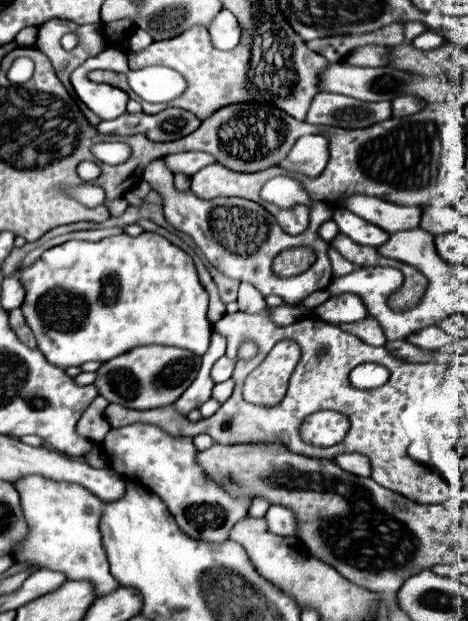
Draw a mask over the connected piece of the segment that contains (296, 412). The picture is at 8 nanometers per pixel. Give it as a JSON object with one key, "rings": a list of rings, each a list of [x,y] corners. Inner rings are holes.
{"rings":[[[264,309],[262,313],[247,314],[242,311],[224,315],[218,323],[214,323],[214,331],[220,333],[226,343],[226,355],[230,359],[236,359],[236,369],[234,369],[234,381],[236,389],[232,397],[208,419],[191,422],[182,413],[174,409],[174,405],[152,409],[152,411],[136,411],[128,409],[116,403],[110,403],[104,411],[104,419],[110,423],[110,427],[124,427],[132,423],[154,423],[166,429],[172,435],[188,435],[196,437],[200,433],[208,433],[216,443],[232,445],[232,443],[282,443],[294,453],[302,453],[308,457],[326,457],[334,459],[338,453],[346,451],[360,451],[368,455],[372,463],[372,479],[392,491],[398,491],[406,495],[412,501],[418,503],[444,503],[450,499],[450,485],[448,481],[434,469],[414,461],[408,455],[408,445],[410,445],[410,433],[406,423],[414,419],[416,409],[422,407],[424,393],[432,385],[442,385],[442,380],[434,375],[435,363],[410,363],[400,357],[394,357],[392,353],[384,351],[384,347],[373,347],[366,345],[356,335],[350,335],[342,331],[338,325],[326,323],[322,319],[305,316],[304,319],[280,327],[269,317],[270,309]],[[290,339],[296,341],[302,355],[300,361],[291,375],[286,399],[276,405],[276,407],[258,407],[252,403],[246,403],[242,399],[242,383],[248,377],[250,371],[254,371],[264,357],[278,341]],[[244,341],[254,341],[260,349],[260,353],[254,359],[238,359],[238,347]],[[362,363],[382,363],[390,371],[390,379],[376,389],[356,389],[352,387],[348,375],[356,365]],[[316,411],[338,411],[350,419],[350,433],[332,447],[316,449],[314,445],[308,445],[300,437],[300,425],[302,421],[316,413]]]}

